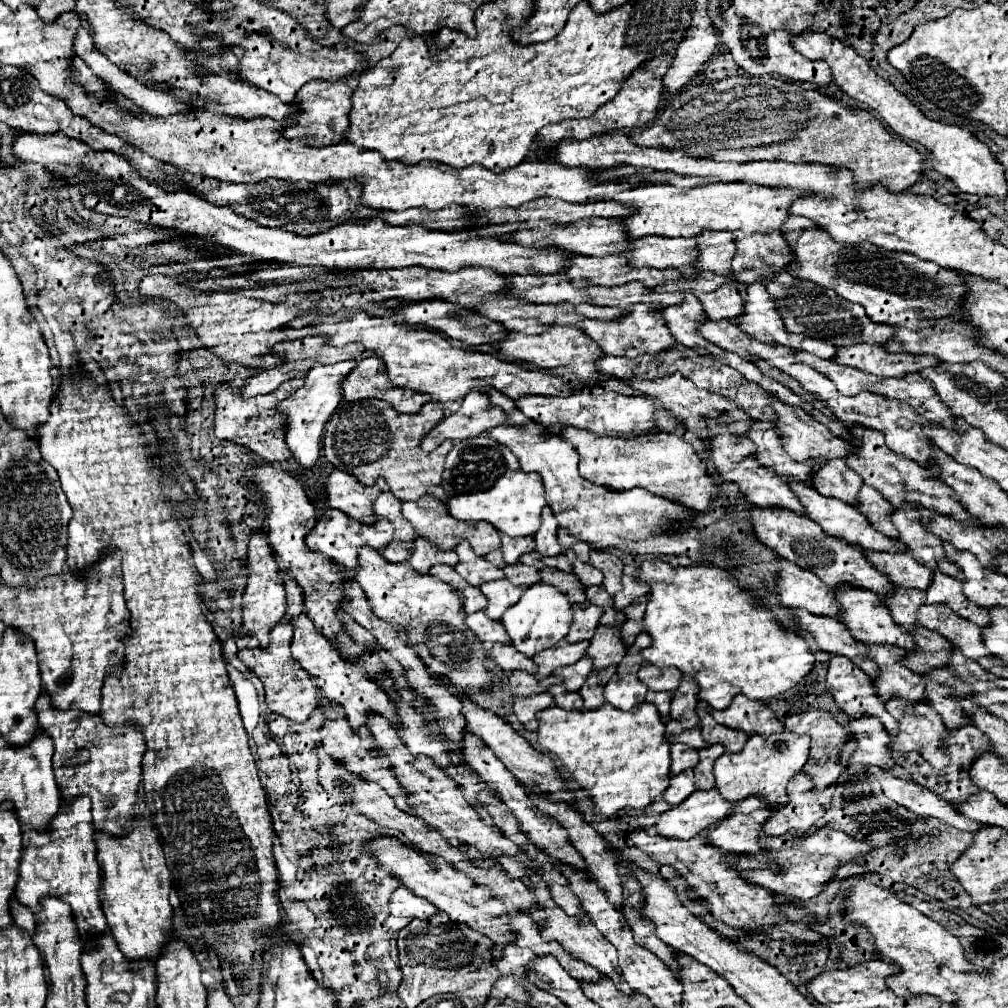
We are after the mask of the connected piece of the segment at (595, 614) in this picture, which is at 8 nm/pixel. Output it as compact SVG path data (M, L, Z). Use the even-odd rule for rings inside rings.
M590 605L586 609L574 609L574 621L570 625L570 633L566 635L566 641L576 643L576 641L592 639L602 611L604 611L602 607L594 607L594 605Z

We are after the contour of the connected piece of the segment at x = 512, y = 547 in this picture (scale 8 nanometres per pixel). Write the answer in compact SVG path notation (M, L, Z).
M502 535L502 555L506 563L516 563L520 559L520 555L530 553L534 549L534 541L532 537L508 537Z

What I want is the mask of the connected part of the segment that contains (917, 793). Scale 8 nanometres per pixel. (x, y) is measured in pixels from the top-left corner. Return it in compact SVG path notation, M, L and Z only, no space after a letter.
M868 767L866 773L874 775L876 779L882 781L882 791L884 791L884 795L888 799L896 801L902 807L912 809L918 815L936 817L936 819L944 821L950 827L956 827L956 829L962 829L962 831L970 831L970 833L976 833L982 827L980 823L962 817L948 801L936 797L932 791L928 791L922 785L916 785L912 781L894 777L894 775L886 773L880 767Z

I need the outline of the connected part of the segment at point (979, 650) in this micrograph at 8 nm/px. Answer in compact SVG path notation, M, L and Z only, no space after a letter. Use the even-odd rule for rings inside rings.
M922 605L918 609L918 623L942 633L942 637L946 637L954 649L960 649L967 659L978 661L992 657L980 639L980 627L954 615L948 605Z

